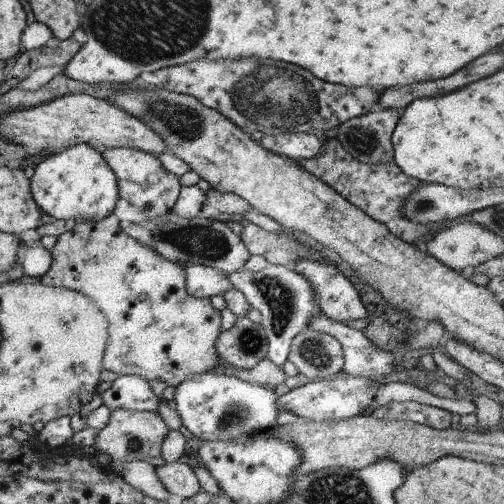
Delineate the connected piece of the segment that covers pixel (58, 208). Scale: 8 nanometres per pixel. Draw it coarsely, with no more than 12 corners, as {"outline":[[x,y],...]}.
{"outline":[[87,144],[33,168],[39,210],[69,224],[103,220],[117,178]]}

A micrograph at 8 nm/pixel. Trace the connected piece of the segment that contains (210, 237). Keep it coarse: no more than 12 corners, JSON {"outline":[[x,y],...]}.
{"outline":[[169,210],[119,222],[137,244],[183,268],[229,274],[251,256],[223,222]]}

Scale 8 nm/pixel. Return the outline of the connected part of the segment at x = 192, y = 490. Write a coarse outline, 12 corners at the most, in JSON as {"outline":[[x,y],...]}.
{"outline":[[173,462],[157,468],[159,480],[183,500],[201,492],[193,468]]}

